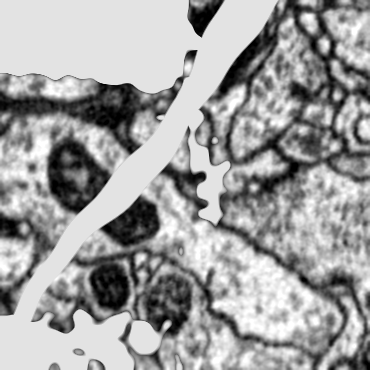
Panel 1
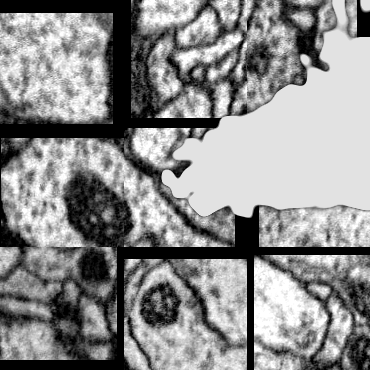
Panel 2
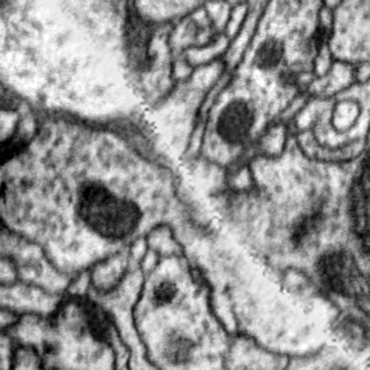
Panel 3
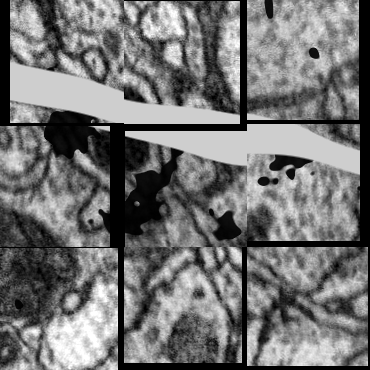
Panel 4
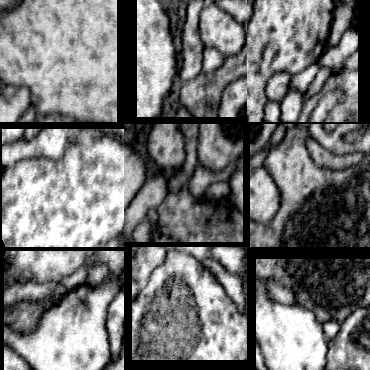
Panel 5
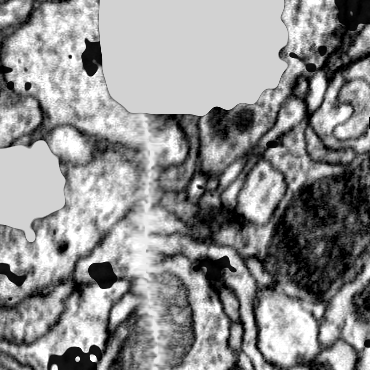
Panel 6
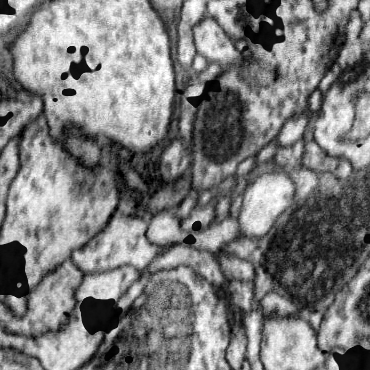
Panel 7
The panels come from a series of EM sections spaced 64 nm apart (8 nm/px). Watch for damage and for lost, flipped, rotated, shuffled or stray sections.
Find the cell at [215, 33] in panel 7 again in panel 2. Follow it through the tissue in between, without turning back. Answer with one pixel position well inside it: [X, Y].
[205, 30]

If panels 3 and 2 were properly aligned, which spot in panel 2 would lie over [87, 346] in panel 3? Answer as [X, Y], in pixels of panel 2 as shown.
[76, 331]

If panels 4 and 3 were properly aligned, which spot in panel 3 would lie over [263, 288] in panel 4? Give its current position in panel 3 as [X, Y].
[102, 277]

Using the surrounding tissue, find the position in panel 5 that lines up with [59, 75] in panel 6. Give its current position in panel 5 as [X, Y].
[53, 66]

